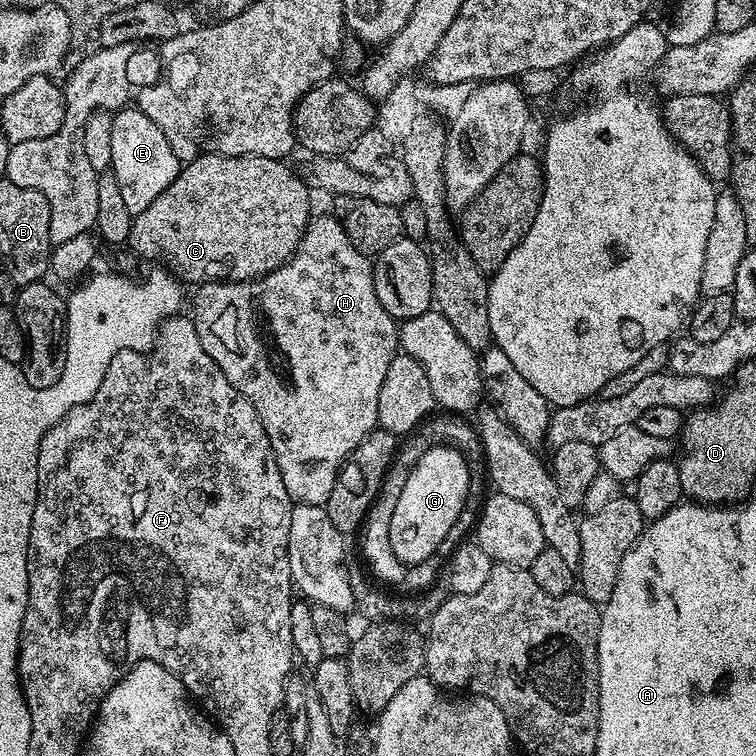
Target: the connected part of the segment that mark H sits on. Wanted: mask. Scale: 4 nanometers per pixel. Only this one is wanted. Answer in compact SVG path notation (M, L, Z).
M316 214L309 219L308 228L304 231L295 254L270 274L260 276L256 280L215 280L212 284L201 284L195 289L196 297L192 300L190 319L198 330L198 342L202 342L202 350L206 350L210 358L214 358L222 374L226 374L230 386L234 386L234 390L238 390L238 394L242 394L242 398L246 398L246 402L254 406L262 422L262 430L266 430L266 438L270 438L270 446L274 450L282 482L286 482L286 494L290 494L290 498L296 504L327 505L330 490L334 490L334 482L336 475L340 473L340 467L344 465L350 453L377 427L378 394L382 390L386 370L390 370L390 362L394 362L394 358L398 355L400 329L398 321L390 314L386 314L382 302L378 302L378 294L374 294L372 265L373 261L356 249L350 238L346 238L346 230L342 230L335 216Z

